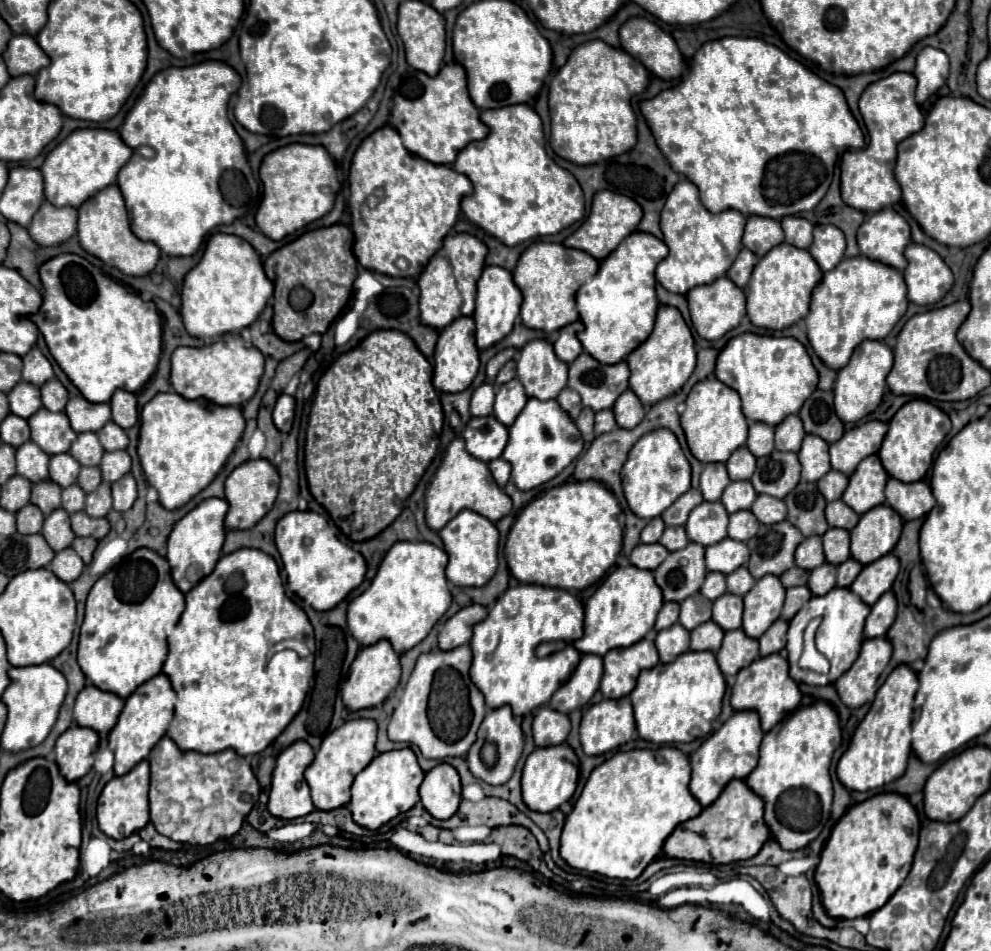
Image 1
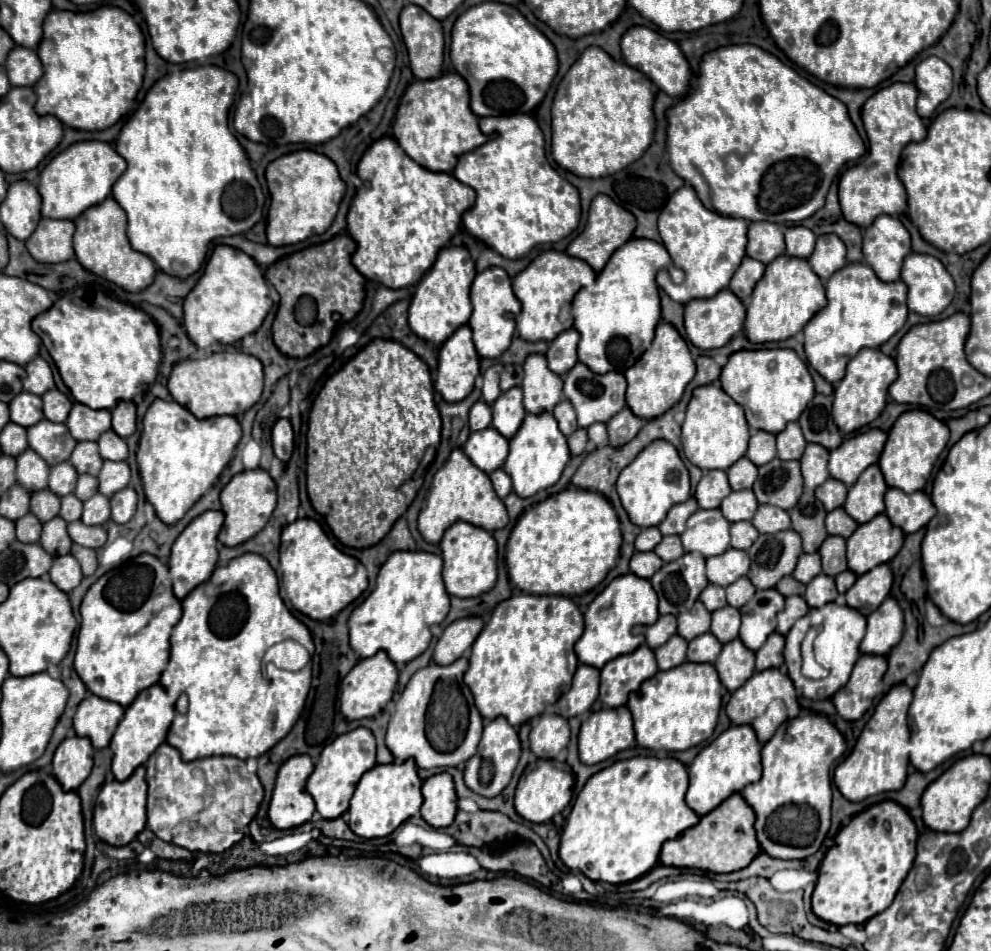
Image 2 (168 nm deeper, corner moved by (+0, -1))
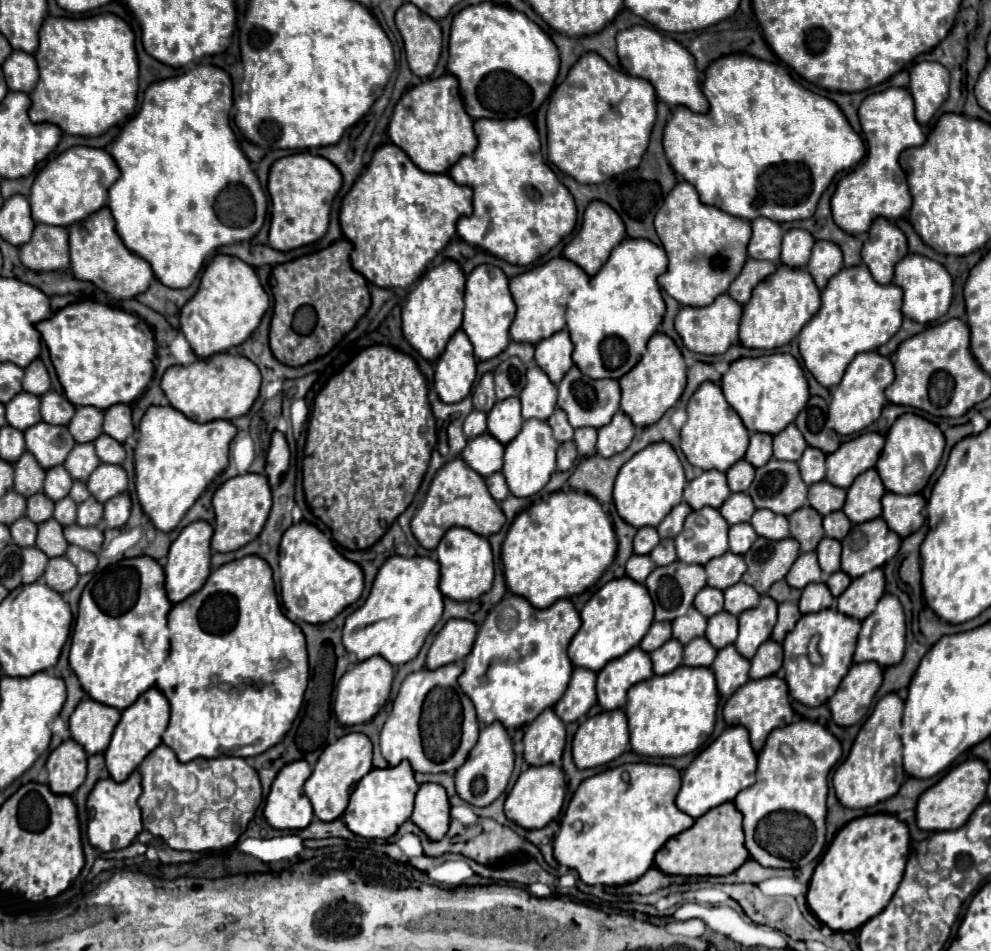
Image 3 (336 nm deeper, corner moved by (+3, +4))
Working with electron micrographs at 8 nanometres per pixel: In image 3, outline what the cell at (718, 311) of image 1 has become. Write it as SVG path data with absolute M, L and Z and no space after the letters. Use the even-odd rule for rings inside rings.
M722 294L704 308L690 308L690 306L680 308L674 320L674 328L690 352L716 356L716 354L724 354L734 342L738 342L740 316L742 316L742 306L736 300L732 300L728 294Z

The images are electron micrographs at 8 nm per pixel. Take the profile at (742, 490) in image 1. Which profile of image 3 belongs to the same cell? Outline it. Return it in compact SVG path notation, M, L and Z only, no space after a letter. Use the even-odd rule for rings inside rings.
M746 492L732 494L720 508L720 514L730 526L740 524L740 522L750 522L754 512L756 512L756 506L752 504L752 498Z

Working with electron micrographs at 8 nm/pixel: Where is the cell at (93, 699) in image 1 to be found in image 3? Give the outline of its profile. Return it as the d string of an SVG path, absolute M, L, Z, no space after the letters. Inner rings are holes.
M92 698L82 700L70 716L70 736L88 754L102 754L112 738L112 728L120 720L120 710L104 706Z

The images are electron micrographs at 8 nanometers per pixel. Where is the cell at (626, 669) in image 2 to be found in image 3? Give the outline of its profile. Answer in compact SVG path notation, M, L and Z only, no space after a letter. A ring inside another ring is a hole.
M632 648L624 656L610 660L598 672L598 704L604 710L616 710L626 706L626 692L632 684L654 676L652 660L642 648Z

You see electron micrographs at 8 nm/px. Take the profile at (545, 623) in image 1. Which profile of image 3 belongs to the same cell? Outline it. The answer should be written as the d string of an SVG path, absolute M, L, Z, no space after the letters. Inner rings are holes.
M514 594L498 602L480 626L460 676L460 688L472 700L478 720L522 728L544 708L552 708L568 688L574 666L566 650L578 628L580 616L570 600L558 600L546 610L538 610Z

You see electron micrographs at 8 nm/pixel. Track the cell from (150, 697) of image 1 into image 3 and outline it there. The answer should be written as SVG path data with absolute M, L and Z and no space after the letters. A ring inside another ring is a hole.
M150 688L130 708L122 710L122 718L112 734L112 742L104 752L106 768L112 780L124 782L140 766L140 762L162 742L162 734L168 726L168 718L170 718L170 704L158 688Z

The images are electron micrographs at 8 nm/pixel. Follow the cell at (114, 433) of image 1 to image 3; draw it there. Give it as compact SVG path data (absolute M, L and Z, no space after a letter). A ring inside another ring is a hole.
M102 434L94 440L94 448L96 448L96 454L98 458L104 462L104 464L122 464L124 462L124 448L120 442L112 440L110 436Z

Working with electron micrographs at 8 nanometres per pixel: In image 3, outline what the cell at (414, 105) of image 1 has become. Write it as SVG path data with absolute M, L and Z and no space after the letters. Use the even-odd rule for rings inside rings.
M444 74L434 80L424 80L398 100L390 118L388 136L420 170L430 174L446 174L452 164L460 160L460 156L474 152L478 142L472 124L474 122L466 114L460 98L458 80L452 74Z

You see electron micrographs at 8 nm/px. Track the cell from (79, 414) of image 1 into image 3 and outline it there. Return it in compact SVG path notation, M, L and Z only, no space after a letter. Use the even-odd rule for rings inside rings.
M80 406L76 408L76 414L72 422L68 424L68 430L72 432L78 444L94 442L102 434L102 420L104 420L102 410L92 408L92 406Z

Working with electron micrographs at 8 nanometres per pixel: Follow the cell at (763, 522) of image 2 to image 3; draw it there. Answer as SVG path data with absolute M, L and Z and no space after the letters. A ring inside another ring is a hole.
M756 510L750 524L756 530L756 534L764 536L766 540L784 540L790 536L788 520L780 514L768 512L768 510Z

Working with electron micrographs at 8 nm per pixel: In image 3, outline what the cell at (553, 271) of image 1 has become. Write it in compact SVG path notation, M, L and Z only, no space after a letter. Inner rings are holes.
M552 258L546 264L534 266L532 270L518 274L510 280L510 292L514 296L514 302L518 306L516 318L510 326L510 336L514 342L528 342L528 344L538 344L540 340L567 329L566 326L566 308L570 296L586 288L590 284L590 278L584 270L580 270L574 262L566 258Z

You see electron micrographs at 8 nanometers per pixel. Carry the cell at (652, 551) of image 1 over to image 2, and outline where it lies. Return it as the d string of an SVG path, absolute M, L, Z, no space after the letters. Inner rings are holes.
M637 551L633 557L631 557L631 573L643 577L643 579L649 579L655 575L655 571L659 571L659 567L663 565L661 557L657 557L653 551Z

